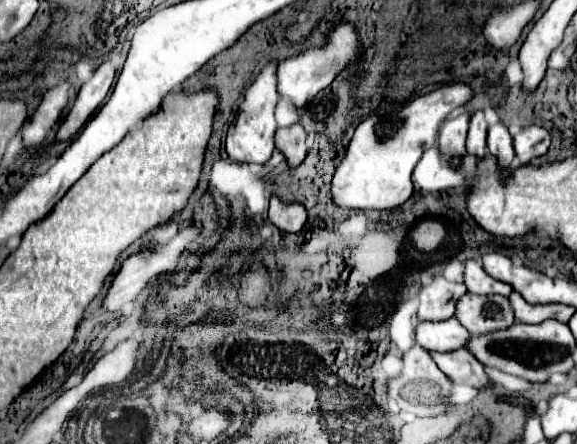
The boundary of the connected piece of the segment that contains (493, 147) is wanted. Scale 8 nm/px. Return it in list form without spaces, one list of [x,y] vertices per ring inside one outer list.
[[[497,123],[497,125],[489,127],[487,149],[497,159],[499,167],[503,167],[503,169],[511,167],[511,163],[515,159],[515,151],[513,151],[511,135],[509,135],[509,131],[507,131],[507,127],[503,123]]]

